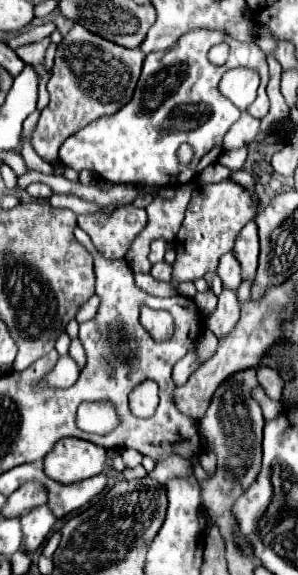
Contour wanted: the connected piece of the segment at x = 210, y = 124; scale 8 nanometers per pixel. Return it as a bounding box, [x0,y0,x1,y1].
[60,29,270,187]

